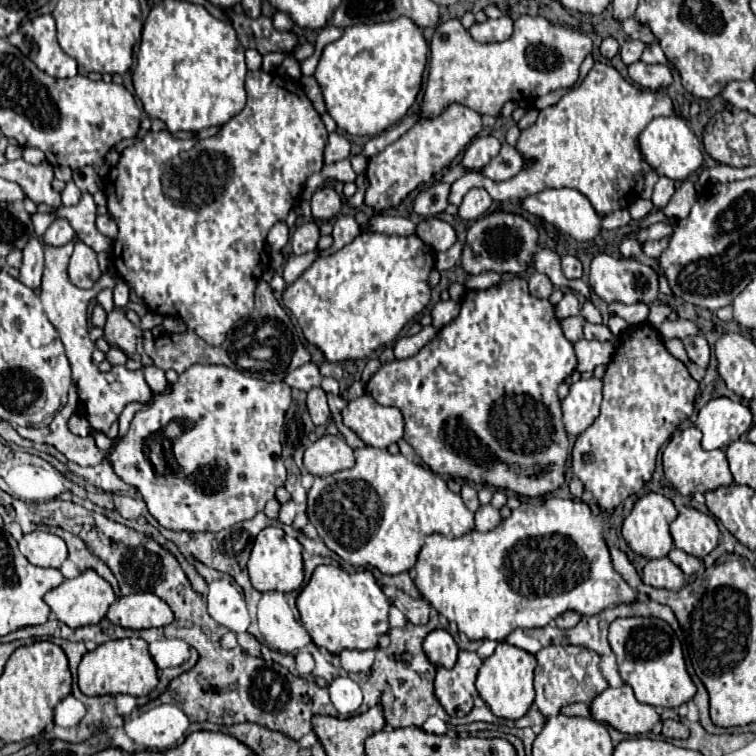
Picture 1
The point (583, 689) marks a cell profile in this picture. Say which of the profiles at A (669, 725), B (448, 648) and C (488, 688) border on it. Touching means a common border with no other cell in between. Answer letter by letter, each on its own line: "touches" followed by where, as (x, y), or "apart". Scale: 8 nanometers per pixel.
A: apart
B: apart
C: touches (533, 679)

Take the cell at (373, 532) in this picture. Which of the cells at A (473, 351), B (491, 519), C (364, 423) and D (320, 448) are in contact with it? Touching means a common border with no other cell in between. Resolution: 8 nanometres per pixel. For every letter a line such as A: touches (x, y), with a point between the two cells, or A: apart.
A: touches (431, 469)
B: touches (474, 520)
C: touches (375, 447)
D: touches (341, 469)

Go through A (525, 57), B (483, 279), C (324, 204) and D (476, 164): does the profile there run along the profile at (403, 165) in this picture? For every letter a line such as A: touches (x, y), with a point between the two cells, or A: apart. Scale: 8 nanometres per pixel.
A: touches (448, 107)
B: apart
C: apart
D: touches (469, 143)

